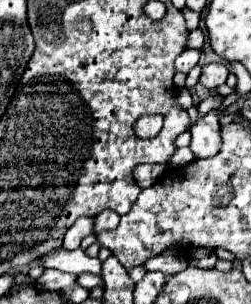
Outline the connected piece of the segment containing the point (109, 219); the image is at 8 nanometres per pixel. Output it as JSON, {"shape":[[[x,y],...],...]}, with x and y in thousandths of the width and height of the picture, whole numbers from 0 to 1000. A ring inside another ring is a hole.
{"shape":[[[434,691],[386,704],[378,724],[371,724],[371,763],[450,757],[450,750],[466,750],[466,743],[474,743],[474,711],[450,704],[450,697],[434,697]]]}

